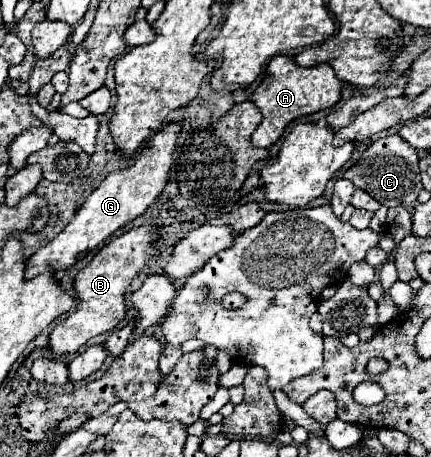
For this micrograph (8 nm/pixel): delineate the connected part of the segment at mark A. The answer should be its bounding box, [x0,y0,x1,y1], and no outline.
[251,56,341,148]

